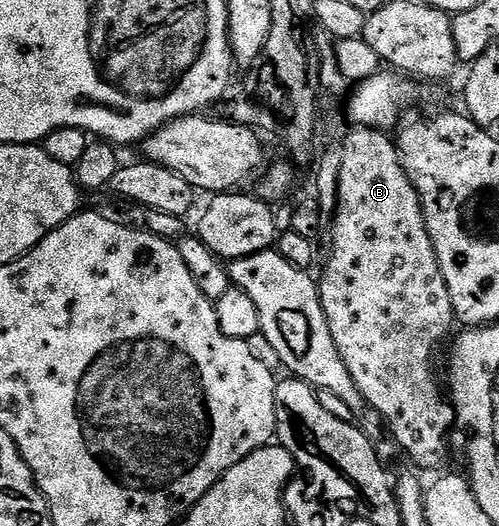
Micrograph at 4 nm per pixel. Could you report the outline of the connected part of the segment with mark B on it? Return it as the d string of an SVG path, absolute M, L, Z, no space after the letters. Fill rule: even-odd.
M354 126L352 130L353 132L350 135L346 134L344 136L345 148L343 149L342 173L339 174L337 212L331 220L333 244L329 247L329 260L325 263L325 272L319 275L321 304L331 329L331 335L335 337L339 357L343 357L343 365L347 365L359 393L363 393L366 404L372 410L380 413L382 420L387 424L388 432L390 429L398 445L414 459L412 462L418 468L437 467L449 455L449 430L452 432L455 427L452 402L443 394L442 384L441 387L437 384L437 375L433 372L433 354L436 353L437 346L445 338L447 338L446 340L450 338L449 330L452 329L453 323L455 324L451 293L447 293L447 281L443 281L443 273L439 269L437 254L433 248L431 237L427 233L425 214L421 208L421 198L417 195L413 182L407 177L407 173L403 169L396 142L386 132L378 131L376 127Z

